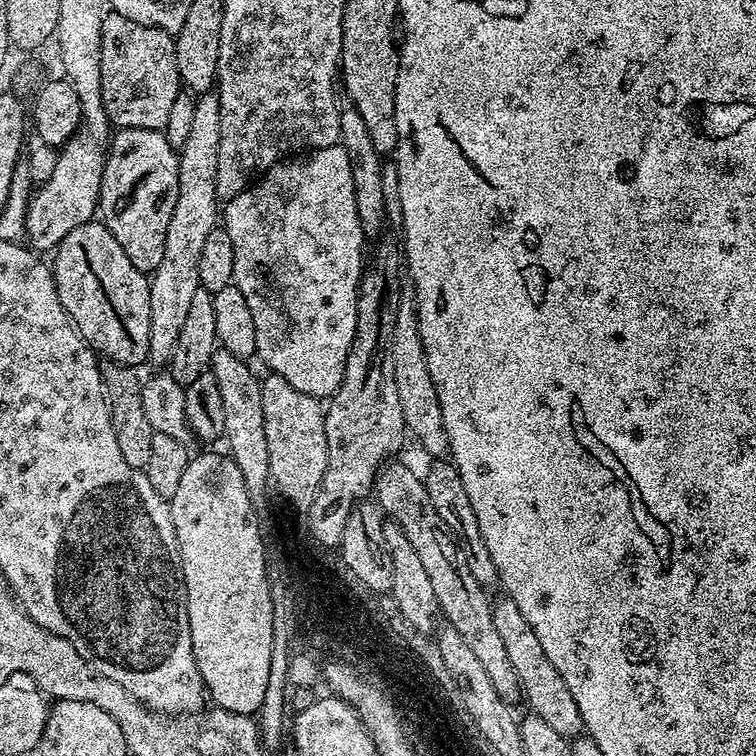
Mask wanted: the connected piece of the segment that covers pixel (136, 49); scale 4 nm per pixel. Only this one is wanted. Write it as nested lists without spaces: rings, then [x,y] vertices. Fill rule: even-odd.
[[[108,10],[102,22],[102,102],[117,129],[141,128],[159,132],[170,118],[174,98],[182,90],[173,33],[130,22]]]

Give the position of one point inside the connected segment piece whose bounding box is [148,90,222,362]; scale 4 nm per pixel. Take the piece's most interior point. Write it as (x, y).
(172, 286)

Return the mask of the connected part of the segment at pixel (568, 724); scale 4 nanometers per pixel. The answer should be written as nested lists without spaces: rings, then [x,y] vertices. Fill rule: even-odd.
[[[501,598],[493,603],[492,614],[494,627],[502,637],[506,654],[518,674],[520,690],[526,704],[528,700],[527,707],[534,714],[538,714],[538,718],[543,718],[557,734],[569,738],[579,737],[584,732],[584,723],[582,714],[578,714],[578,702],[574,702],[574,694],[570,694],[570,689],[566,687],[562,674],[558,674],[554,662],[546,658],[546,650],[542,650],[542,642],[538,642],[538,634],[530,630],[530,622],[526,622],[522,610],[518,610],[512,600]]]

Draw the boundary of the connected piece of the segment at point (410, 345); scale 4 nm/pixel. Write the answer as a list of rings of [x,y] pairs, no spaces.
[[[411,291],[398,296],[396,320],[390,329],[392,335],[392,372],[398,390],[398,398],[404,411],[404,427],[409,433],[416,435],[416,440],[432,455],[432,458],[444,458],[449,455],[448,435],[442,422],[442,406],[438,402],[438,394],[434,382],[430,378],[430,370],[426,362],[426,354],[422,346],[422,338],[418,334],[418,318],[416,302]]]

